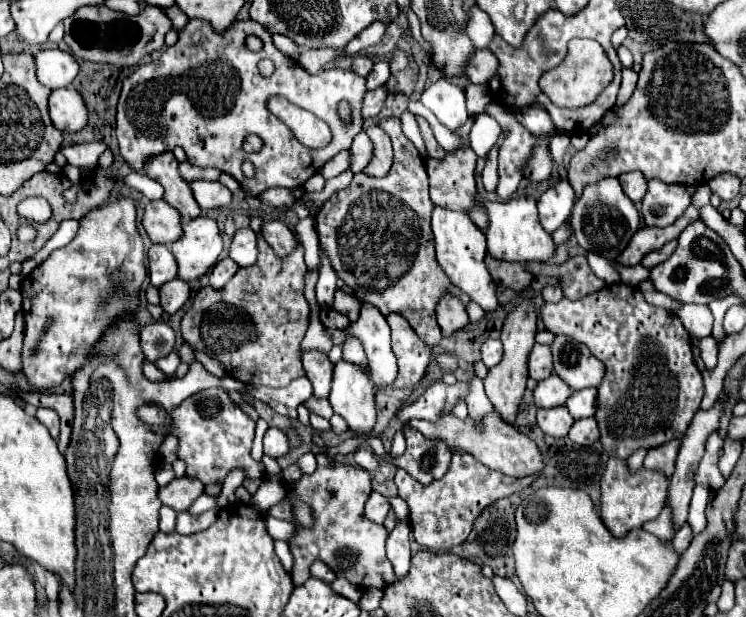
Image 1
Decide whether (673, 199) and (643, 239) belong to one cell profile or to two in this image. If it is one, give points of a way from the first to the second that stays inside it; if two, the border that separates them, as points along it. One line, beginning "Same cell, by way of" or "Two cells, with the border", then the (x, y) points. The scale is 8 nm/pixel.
Two cells, with the border (646, 226), (666, 227), (672, 225), (672, 222), (680, 219), (680, 216), (688, 209), (688, 206), (691, 204), (692, 194)

